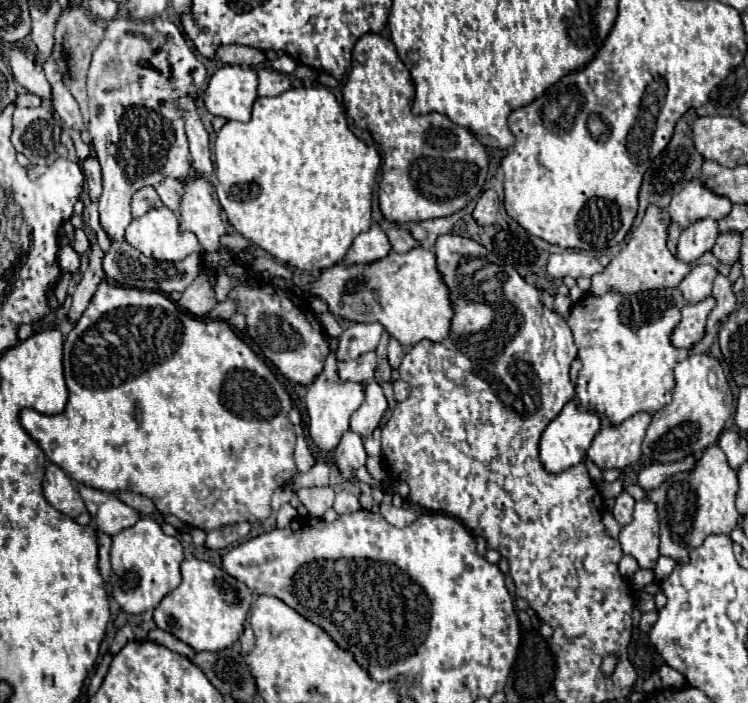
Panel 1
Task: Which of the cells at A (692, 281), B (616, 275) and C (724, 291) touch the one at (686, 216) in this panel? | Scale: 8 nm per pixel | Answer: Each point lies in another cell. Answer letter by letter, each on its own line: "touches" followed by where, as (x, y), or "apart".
A: apart
B: touches (667, 215)
C: apart

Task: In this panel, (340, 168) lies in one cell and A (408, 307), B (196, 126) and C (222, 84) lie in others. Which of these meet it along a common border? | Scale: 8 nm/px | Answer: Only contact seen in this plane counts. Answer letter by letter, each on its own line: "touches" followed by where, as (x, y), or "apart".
A: touches (328, 267)
B: touches (213, 160)
C: touches (250, 115)

